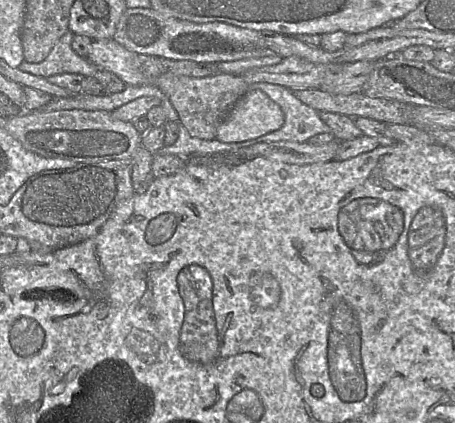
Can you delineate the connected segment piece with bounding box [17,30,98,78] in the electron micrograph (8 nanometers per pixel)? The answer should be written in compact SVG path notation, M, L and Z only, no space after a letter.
M68 30L42 62L29 63L23 61L17 68L44 78L62 73L80 74L84 77L94 76L98 67L86 58L80 57L72 49L73 36L74 34Z

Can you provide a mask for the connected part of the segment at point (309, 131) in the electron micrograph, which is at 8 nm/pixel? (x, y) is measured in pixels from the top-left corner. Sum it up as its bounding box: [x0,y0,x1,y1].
[248,82,331,146]

